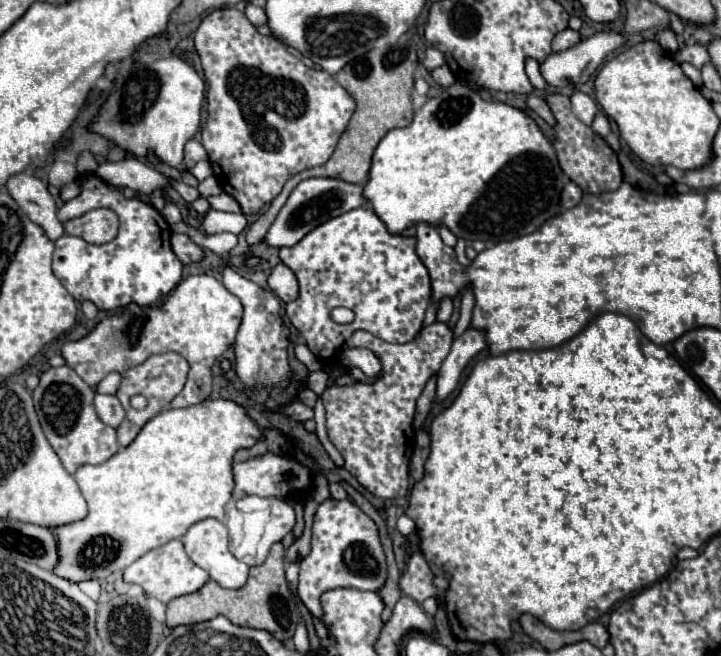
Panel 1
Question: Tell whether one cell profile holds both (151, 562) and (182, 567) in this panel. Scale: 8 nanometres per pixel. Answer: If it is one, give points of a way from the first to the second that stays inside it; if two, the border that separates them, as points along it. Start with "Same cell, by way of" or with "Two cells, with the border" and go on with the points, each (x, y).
Same cell, by way of (165, 561)

